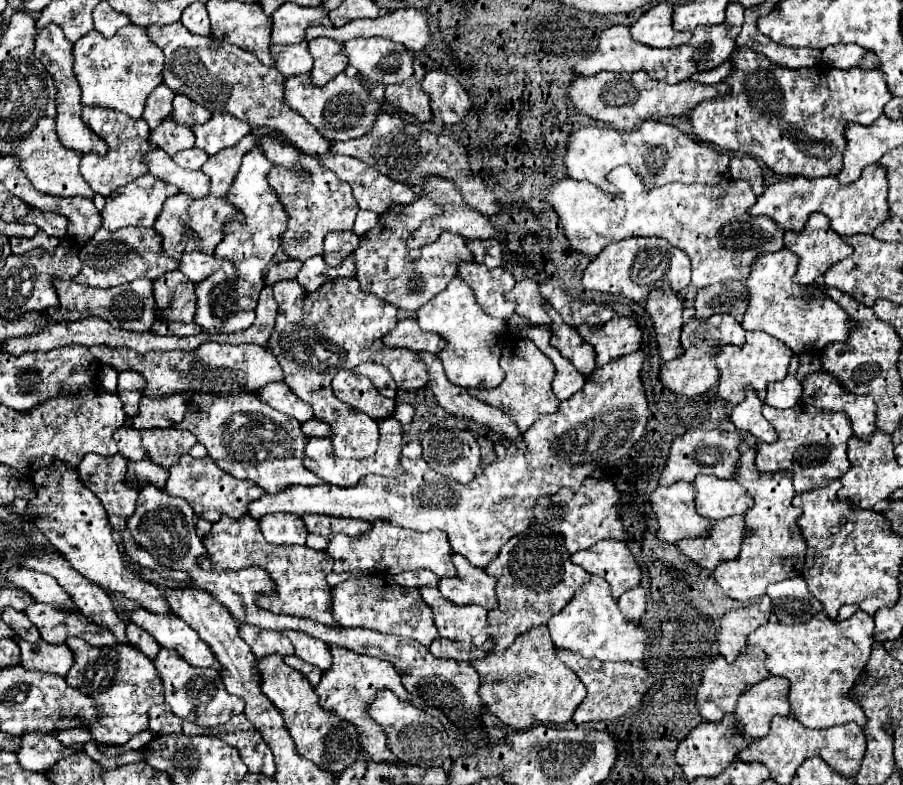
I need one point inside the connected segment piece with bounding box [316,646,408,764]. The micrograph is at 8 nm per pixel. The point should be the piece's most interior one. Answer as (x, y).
(347, 689)

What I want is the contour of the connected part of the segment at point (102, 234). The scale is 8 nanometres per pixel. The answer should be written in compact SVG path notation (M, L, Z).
M132 226L120 228L116 232L106 232L104 228L100 228L92 236L92 240L82 246L80 260L82 260L82 270L74 280L78 284L94 286L94 288L120 286L140 276L156 280L158 276L178 268L176 260L162 254L160 236L152 232L152 228L132 228Z

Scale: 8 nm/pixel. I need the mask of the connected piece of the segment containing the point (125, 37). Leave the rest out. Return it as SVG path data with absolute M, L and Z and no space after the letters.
M134 24L124 26L112 38L104 38L100 32L92 30L74 44L74 74L82 88L82 104L84 106L106 106L112 110L120 110L138 120L138 118L142 118L148 94L158 84L162 84L162 70L164 70L164 54L148 38L146 28L142 28L142 26L134 26Z

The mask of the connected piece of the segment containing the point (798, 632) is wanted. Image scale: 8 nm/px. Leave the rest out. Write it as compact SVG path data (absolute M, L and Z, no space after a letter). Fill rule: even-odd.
M858 610L852 618L844 622L832 622L824 612L806 624L784 626L780 622L760 626L748 636L748 642L760 646L768 658L766 668L772 676L782 676L792 682L790 704L794 718L806 728L830 728L836 724L856 722L866 724L864 710L846 698L852 684L858 680L860 672L868 664L868 656L874 642L874 620Z

